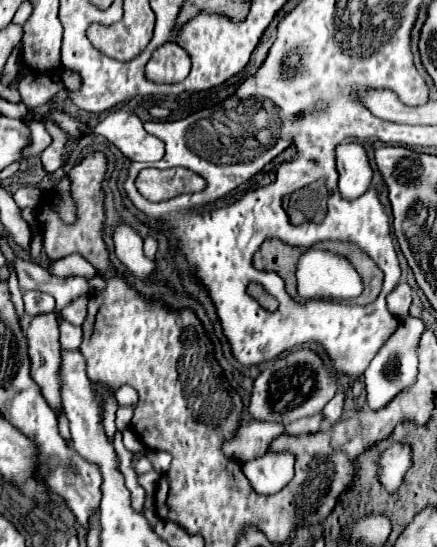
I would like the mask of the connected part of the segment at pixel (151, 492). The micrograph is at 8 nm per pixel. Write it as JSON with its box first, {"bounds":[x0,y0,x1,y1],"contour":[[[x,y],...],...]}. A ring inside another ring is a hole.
{"bounds":[137,472,160,511],"contour":[[[148,472],[148,474],[137,475],[137,481],[146,490],[146,501],[143,511],[155,508],[155,492],[160,479],[158,472]]]}

